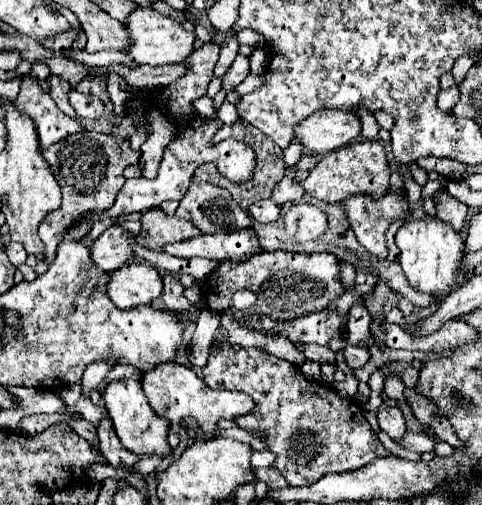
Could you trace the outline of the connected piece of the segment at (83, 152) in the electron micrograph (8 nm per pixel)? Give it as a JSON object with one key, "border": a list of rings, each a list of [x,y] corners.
{"border":[[[98,131],[78,133],[64,141],[58,141],[44,151],[44,157],[50,163],[50,169],[54,171],[54,177],[62,189],[62,205],[58,211],[46,215],[40,227],[40,239],[46,243],[46,263],[38,261],[33,255],[28,255],[26,259],[26,265],[29,265],[36,275],[46,272],[50,261],[54,259],[54,251],[58,243],[74,227],[80,215],[94,213],[94,211],[106,211],[114,205],[116,195],[126,181],[122,171],[128,165],[140,163],[140,151],[130,149],[128,139],[118,137],[118,135],[104,135]]]}

